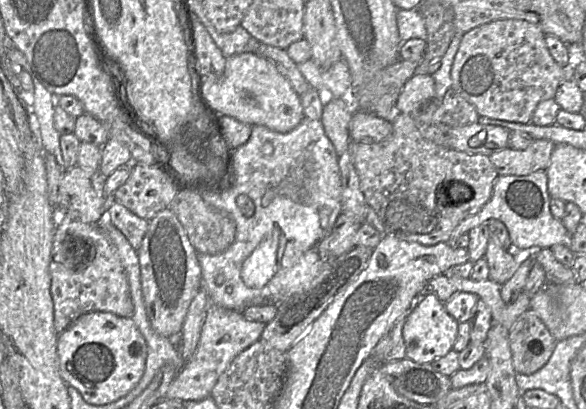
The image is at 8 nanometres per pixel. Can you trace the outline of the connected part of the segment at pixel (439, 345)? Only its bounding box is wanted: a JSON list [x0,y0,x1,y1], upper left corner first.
[402,295,458,363]

